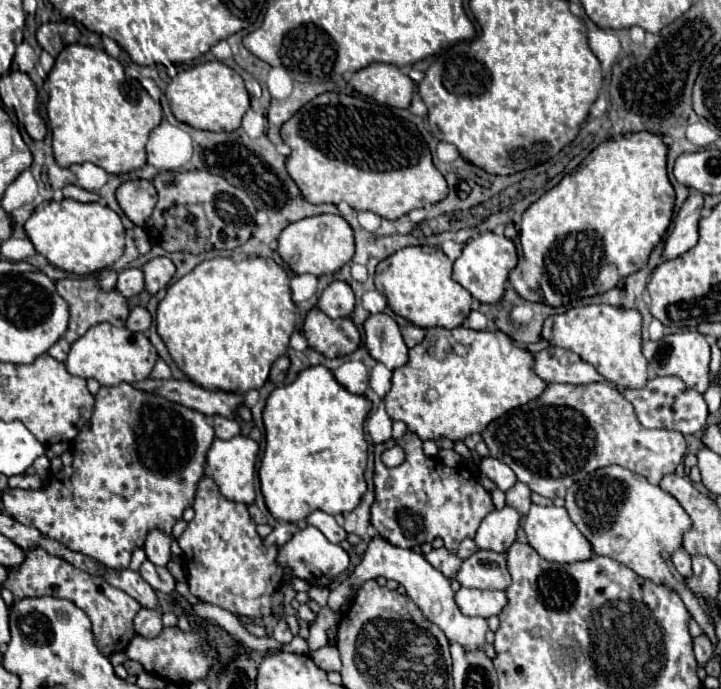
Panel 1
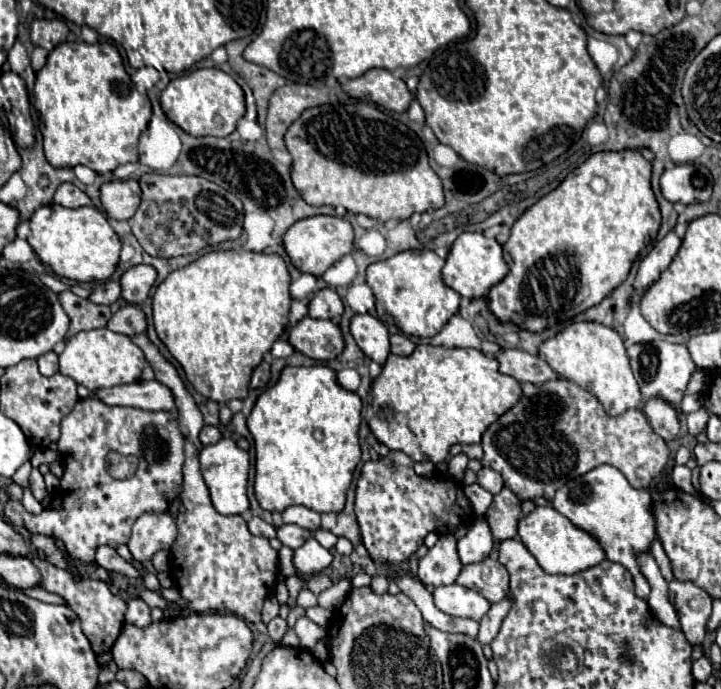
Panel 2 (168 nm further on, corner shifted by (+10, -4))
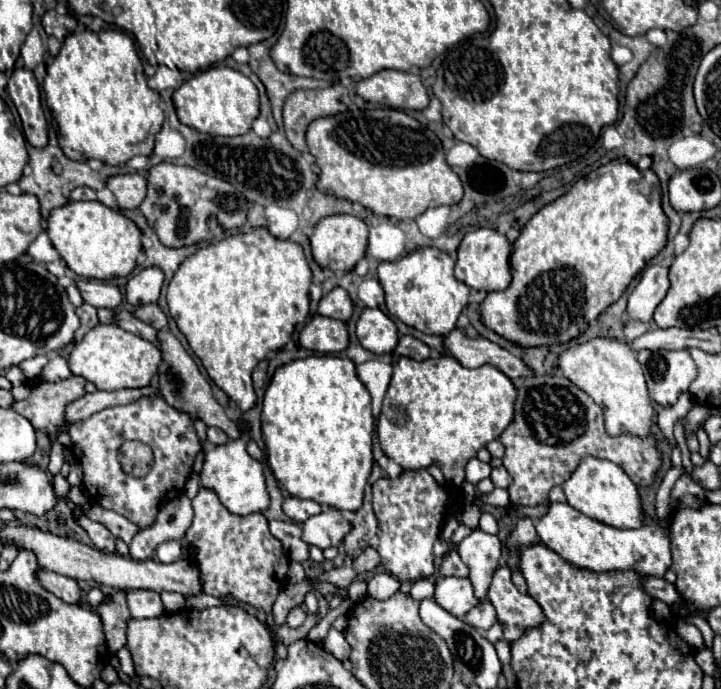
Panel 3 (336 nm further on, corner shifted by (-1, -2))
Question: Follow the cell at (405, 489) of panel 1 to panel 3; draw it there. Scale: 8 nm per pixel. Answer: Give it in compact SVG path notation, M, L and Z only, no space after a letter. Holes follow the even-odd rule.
M404 470L398 478L380 478L372 486L374 512L380 522L378 554L382 566L400 582L416 582L434 574L432 544L438 540L440 518L462 510L462 500L452 496L448 488L438 486L426 470Z

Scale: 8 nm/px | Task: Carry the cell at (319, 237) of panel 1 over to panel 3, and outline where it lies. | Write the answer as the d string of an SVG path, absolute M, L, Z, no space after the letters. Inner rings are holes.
M336 214L336 216L322 218L316 224L314 234L310 236L310 244L312 244L312 256L322 268L330 268L336 274L350 272L350 270L354 270L358 260L362 260L366 256L368 224L350 214Z

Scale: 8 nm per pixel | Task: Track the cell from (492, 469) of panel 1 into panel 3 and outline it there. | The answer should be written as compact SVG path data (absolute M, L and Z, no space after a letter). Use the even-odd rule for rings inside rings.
M504 466L500 468L492 468L492 474L490 474L492 482L496 488L508 488L512 484L512 476L508 474L508 470Z

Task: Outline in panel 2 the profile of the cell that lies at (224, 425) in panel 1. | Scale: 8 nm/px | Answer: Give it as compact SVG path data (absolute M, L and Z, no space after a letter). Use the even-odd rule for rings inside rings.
M203 426L201 434L199 434L199 440L203 442L203 446L207 446L207 444L215 444L215 442L221 440L221 432L219 432L217 426Z

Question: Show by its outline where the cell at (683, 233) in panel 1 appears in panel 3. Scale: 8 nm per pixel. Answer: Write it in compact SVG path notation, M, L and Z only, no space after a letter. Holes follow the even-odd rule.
M646 266L642 280L628 298L628 308L626 308L628 320L650 322L656 306L662 302L668 288L670 288L668 270L660 266Z

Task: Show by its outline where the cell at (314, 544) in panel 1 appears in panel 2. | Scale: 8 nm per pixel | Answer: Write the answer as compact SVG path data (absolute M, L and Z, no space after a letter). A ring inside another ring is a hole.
M313 536L305 540L303 546L293 550L293 566L297 570L297 576L315 576L327 570L333 562L333 556L327 548L323 548Z

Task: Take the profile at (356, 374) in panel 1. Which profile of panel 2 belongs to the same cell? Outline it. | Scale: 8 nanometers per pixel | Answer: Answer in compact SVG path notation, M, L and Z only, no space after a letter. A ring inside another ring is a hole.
M343 368L343 370L337 372L337 382L341 382L341 386L345 386L345 390L353 390L353 392L355 392L355 390L359 388L361 378L359 378L357 370L353 370L353 368Z

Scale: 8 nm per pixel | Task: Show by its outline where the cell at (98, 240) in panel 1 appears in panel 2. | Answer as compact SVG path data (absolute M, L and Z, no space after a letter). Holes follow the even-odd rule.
M47 204L33 212L29 226L31 234L27 236L27 242L41 258L41 262L47 264L57 276L81 284L91 284L105 282L115 272L121 240L109 226L107 216L101 214L95 206L81 206L71 210L61 204Z

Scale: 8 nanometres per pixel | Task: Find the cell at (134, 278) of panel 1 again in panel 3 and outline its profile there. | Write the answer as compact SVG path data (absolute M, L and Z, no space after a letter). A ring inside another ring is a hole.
M78 280L76 282L84 302L92 304L94 308L118 308L122 294L114 284L106 284L102 280Z

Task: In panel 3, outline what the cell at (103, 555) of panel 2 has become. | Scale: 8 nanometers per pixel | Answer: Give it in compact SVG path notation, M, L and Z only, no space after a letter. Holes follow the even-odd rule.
M76 518L78 524L88 532L92 544L102 550L102 552L114 552L116 546L114 546L114 536L110 534L110 530L98 522L92 522L90 518Z

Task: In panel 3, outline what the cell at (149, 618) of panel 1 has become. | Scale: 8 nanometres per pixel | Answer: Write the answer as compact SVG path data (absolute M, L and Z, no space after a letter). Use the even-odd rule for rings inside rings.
M128 590L126 600L132 618L156 618L165 612L160 594L152 590Z

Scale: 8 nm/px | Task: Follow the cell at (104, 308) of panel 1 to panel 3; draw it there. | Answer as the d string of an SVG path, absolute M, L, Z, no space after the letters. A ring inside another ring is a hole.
M84 302L80 308L76 308L76 314L78 314L78 318L80 318L80 328L76 330L74 340L80 342L80 340L84 338L84 334L98 324L98 316L96 316L96 308L90 306L90 304L86 304L86 302Z

